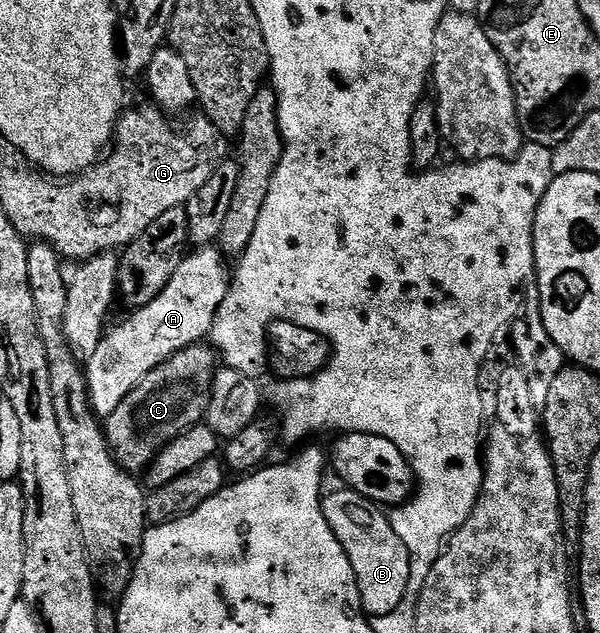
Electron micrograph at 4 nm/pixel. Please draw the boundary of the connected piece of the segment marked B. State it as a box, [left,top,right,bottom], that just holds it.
[322,489,410,616]

